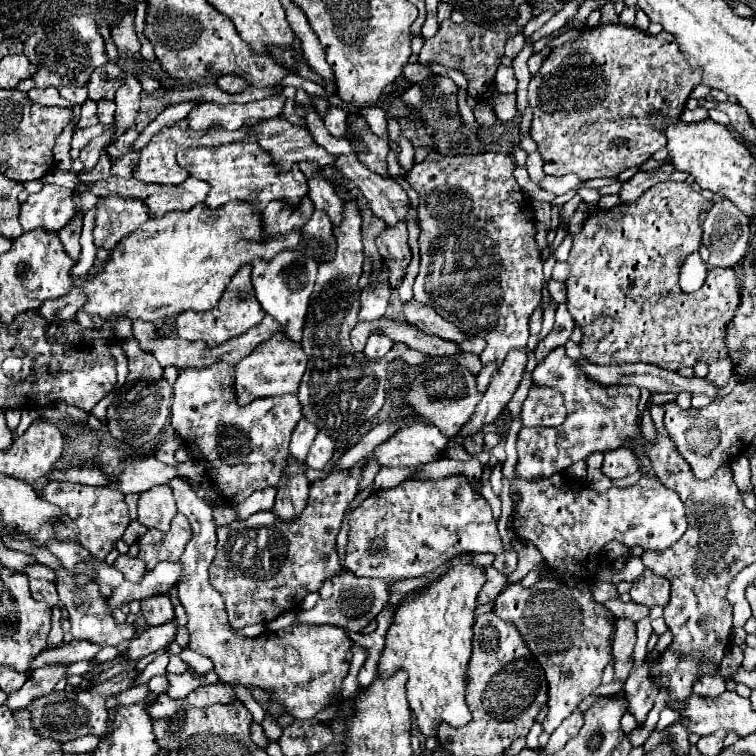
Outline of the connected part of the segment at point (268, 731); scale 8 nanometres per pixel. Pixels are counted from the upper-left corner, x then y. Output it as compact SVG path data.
M264 715L264 721L262 721L262 729L264 729L264 735L270 739L270 741L278 741L278 737L282 735L282 729L278 727L278 723L272 719L272 715Z

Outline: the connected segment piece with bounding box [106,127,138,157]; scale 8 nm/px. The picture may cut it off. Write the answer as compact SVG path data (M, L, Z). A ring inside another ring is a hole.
M126 129L126 133L122 133L122 137L118 137L118 141L114 141L106 151L108 151L108 155L110 157L122 157L122 155L126 155L130 149L132 149L132 143L134 143L134 139L138 137L138 133L136 133L136 129Z

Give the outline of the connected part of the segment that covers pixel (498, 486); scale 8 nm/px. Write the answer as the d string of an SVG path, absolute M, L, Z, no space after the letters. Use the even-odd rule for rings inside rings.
M498 462L496 466L492 469L491 474L490 474L490 483L492 486L493 492L500 497L501 492L502 492L502 465L503 462Z

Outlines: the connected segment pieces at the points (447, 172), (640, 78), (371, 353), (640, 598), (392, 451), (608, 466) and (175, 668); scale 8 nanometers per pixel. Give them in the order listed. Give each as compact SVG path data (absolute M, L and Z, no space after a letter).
M430 151L426 159L414 165L406 177L418 193L420 219L420 273L414 283L414 299L432 307L454 323L462 333L482 337L488 345L482 351L482 373L476 377L478 391L486 391L490 373L502 365L510 349L526 347L528 319L542 301L542 257L534 241L534 213L528 197L514 179L514 157L506 153L478 155L442 155Z
M620 23L596 25L584 31L578 41L552 49L540 73L534 75L528 85L528 103L534 109L530 135L544 157L544 171L552 177L574 173L580 181L590 181L596 177L618 177L630 167L640 167L652 153L666 145L666 137L660 133L662 127L654 127L648 115L658 111L668 123L678 121L686 99L700 83L702 69L690 67L676 39L666 31L650 35L648 31Z
M372 337L370 341L368 341L368 345L366 345L366 349L364 349L364 355L368 357L368 359L380 359L380 357L384 357L390 349L392 349L392 341L388 339L388 337Z
M644 569L644 573L632 583L630 597L634 603L646 607L654 607L654 605L666 607L666 601L670 601L670 581L652 573L650 569Z
M412 423L378 445L372 455L378 457L382 467L414 467L442 459L448 443L450 439L444 437L436 425Z
M616 449L616 451L608 451L604 455L602 473L608 479L626 477L626 475L632 475L636 471L638 471L638 461L630 449Z
M174 655L174 657L170 657L170 665L166 667L166 671L174 673L174 675L182 675L182 673L190 673L192 667L188 663L184 663L178 655Z

